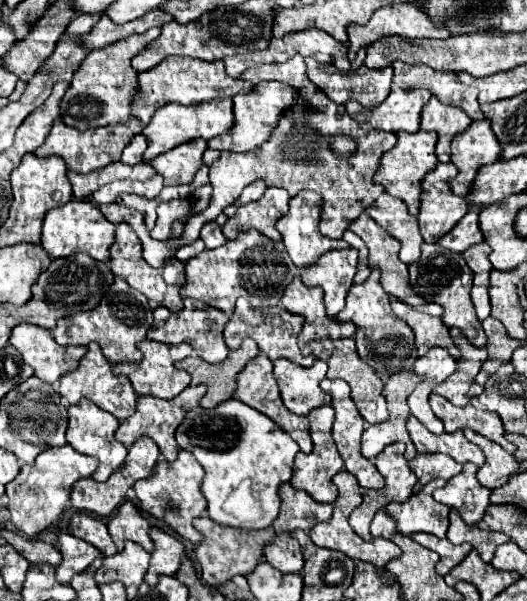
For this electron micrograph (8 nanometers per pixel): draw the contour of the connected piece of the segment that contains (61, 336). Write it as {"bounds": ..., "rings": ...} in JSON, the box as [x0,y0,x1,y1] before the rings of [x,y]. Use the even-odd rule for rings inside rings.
{"bounds":[52,277,152,363],"rings":[[[116,277],[116,281],[110,287],[110,295],[106,295],[100,305],[92,311],[82,311],[72,317],[58,319],[56,329],[52,331],[56,343],[60,345],[88,345],[90,341],[96,341],[102,347],[102,353],[106,359],[116,363],[138,363],[140,351],[136,349],[136,343],[146,339],[148,329],[152,327],[152,307],[150,301],[132,289],[124,279]]]}

